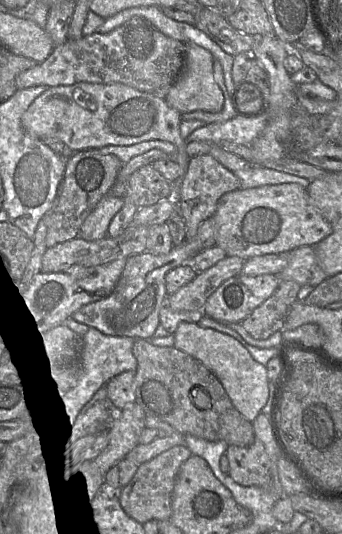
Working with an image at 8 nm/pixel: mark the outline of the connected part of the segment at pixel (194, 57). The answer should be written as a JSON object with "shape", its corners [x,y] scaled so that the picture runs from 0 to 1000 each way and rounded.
{"shape":[[[541,81],[538,124],[515,152],[491,169],[482,189],[526,210],[605,208],[643,210],[655,200],[655,176],[626,146],[626,105],[599,90],[564,81]]]}

